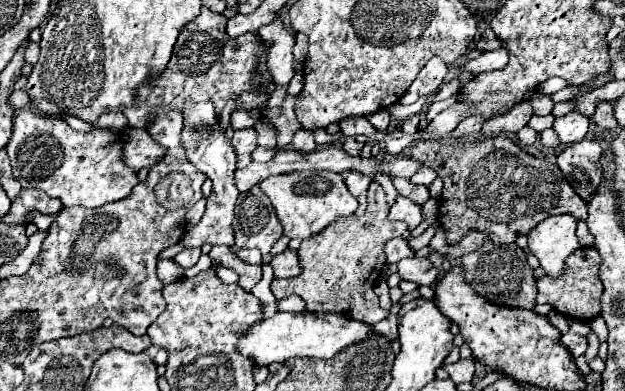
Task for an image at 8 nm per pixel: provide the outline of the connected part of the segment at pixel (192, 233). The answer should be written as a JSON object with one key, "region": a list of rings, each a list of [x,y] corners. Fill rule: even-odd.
{"region":[[[185,103],[181,111],[183,111],[181,147],[185,149],[187,159],[213,181],[213,191],[207,197],[207,209],[205,209],[201,221],[185,233],[181,243],[185,247],[201,247],[203,243],[211,243],[211,245],[223,243],[223,245],[231,247],[235,243],[231,221],[233,221],[235,201],[239,195],[239,189],[235,187],[235,181],[233,181],[233,171],[235,171],[235,163],[237,163],[235,149],[231,145],[231,139],[227,139],[223,135],[223,129],[221,129],[213,103],[191,103],[191,105]]]}

